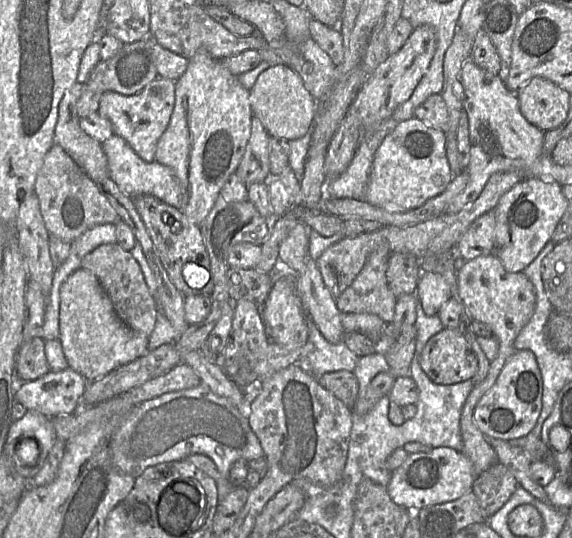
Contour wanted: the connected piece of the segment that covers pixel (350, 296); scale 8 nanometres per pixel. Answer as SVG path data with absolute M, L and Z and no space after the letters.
M379 246L369 254L365 265L351 285L335 299L340 312L371 313L378 315L385 323L391 323L393 321L398 298L389 288L386 277L391 254L388 246Z

